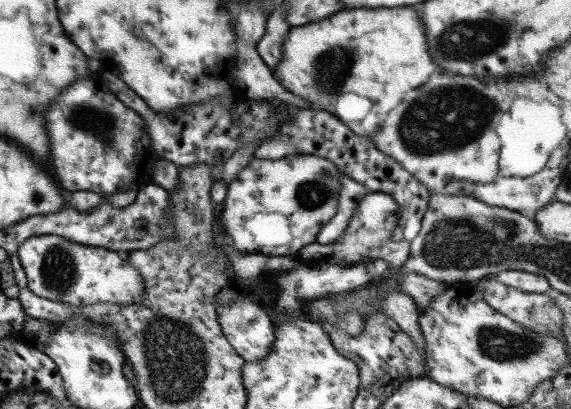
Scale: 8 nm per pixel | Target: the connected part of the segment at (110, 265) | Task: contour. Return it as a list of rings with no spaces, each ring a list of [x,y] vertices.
[[[36,235],[24,239],[17,249],[21,267],[26,275],[29,291],[37,297],[68,303],[69,305],[91,305],[96,302],[131,305],[144,296],[144,281],[141,274],[127,261],[126,254],[105,248],[86,246],[69,241],[58,235]]]

